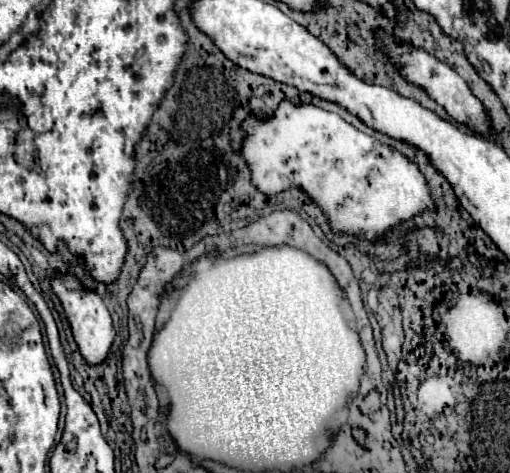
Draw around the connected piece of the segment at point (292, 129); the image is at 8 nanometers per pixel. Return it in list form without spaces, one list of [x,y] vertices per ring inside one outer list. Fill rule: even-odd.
[[[284,101],[284,105],[276,109],[276,117],[272,117],[272,121],[252,125],[252,137],[248,137],[248,145],[244,145],[244,159],[252,169],[252,183],[262,193],[272,195],[290,187],[306,191],[316,203],[320,203],[336,233],[356,233],[364,239],[376,239],[396,223],[410,219],[426,207],[434,207],[428,197],[426,179],[410,159],[392,147],[382,145],[372,135],[354,129],[336,113],[328,113],[314,105],[296,107]]]

